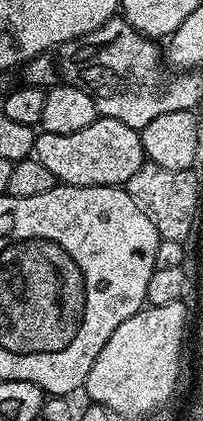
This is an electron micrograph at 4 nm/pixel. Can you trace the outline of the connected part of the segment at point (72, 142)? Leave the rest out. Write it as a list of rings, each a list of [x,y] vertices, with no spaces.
[[[105,116],[91,122],[91,126],[83,130],[75,130],[75,134],[41,132],[34,139],[33,156],[47,166],[61,184],[108,188],[128,185],[131,177],[147,160],[140,131]]]

